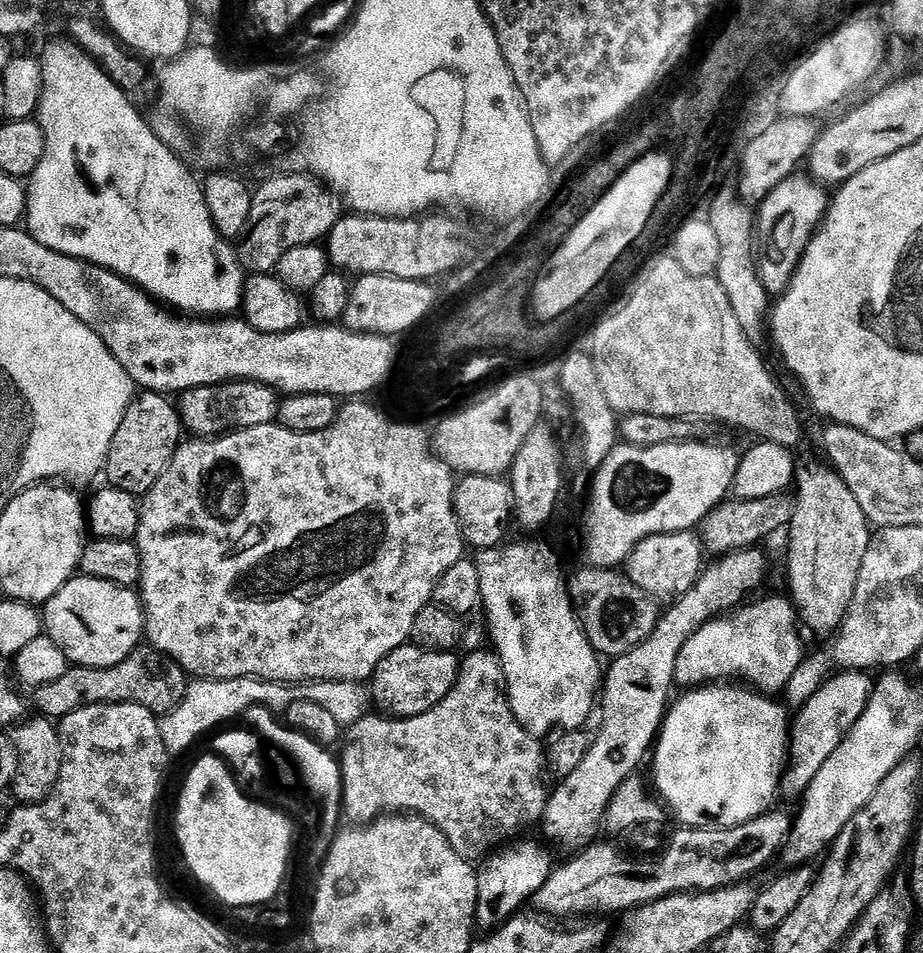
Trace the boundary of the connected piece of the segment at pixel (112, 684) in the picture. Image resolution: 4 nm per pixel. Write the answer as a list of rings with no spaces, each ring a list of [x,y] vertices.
[[[141,646],[122,662],[109,668],[69,667],[58,682],[50,682],[46,686],[35,689],[31,693],[32,700],[41,717],[51,718],[59,722],[66,714],[74,714],[74,710],[82,710],[95,704],[137,704],[146,706],[156,717],[168,716],[184,701],[188,692],[190,677],[184,669],[151,646]]]

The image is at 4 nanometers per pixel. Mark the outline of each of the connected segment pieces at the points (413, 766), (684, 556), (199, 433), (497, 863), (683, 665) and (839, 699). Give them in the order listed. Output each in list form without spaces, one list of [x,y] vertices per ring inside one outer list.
[[[491,651],[488,652],[472,652],[468,657],[465,655],[460,665],[456,685],[452,687],[450,694],[446,694],[446,698],[442,698],[442,702],[438,706],[434,706],[426,714],[407,718],[385,718],[383,715],[380,717],[369,714],[346,729],[342,736],[343,744],[345,743],[344,753],[339,753],[338,761],[343,780],[342,812],[344,816],[346,814],[353,820],[351,822],[353,825],[368,826],[373,821],[381,819],[385,814],[411,814],[413,817],[434,824],[461,858],[469,862],[480,862],[489,854],[495,853],[501,846],[523,837],[527,833],[524,832],[527,828],[532,828],[535,824],[537,827],[543,821],[550,795],[549,785],[544,785],[546,752],[541,741],[537,737],[531,736],[516,721],[516,715],[512,713],[512,708],[508,705],[508,693],[504,687],[504,669],[501,668],[499,659]]]
[[[695,531],[667,532],[651,536],[636,544],[636,549],[628,555],[626,561],[626,575],[630,582],[634,582],[634,586],[638,586],[657,601],[675,602],[682,594],[692,589],[705,567],[704,545]]]
[[[237,380],[179,393],[178,411],[180,423],[189,433],[193,432],[193,437],[215,438],[229,430],[277,423],[280,401],[277,389],[269,384],[259,384],[257,380]]]
[[[529,838],[521,839],[507,845],[506,850],[497,851],[489,855],[479,865],[476,877],[478,878],[478,902],[476,903],[476,922],[484,930],[495,930],[506,920],[521,911],[524,903],[531,901],[538,890],[550,878],[554,861],[552,856],[540,844],[535,844]]]
[[[772,596],[769,600],[760,600],[757,604],[749,603],[731,614],[725,614],[701,626],[696,633],[678,650],[678,662],[674,666],[676,684],[684,686],[708,686],[725,678],[741,676],[741,681],[755,686],[765,694],[776,694],[776,691],[787,689],[794,670],[798,670],[801,660],[805,659],[806,651],[800,645],[800,636],[796,633],[798,613],[791,601],[780,596]]]
[[[864,670],[837,671],[795,713],[794,723],[790,728],[790,759],[782,781],[785,793],[807,792],[810,782],[814,782],[818,770],[822,770],[822,765],[826,763],[826,758],[830,758],[830,754],[838,750],[854,722],[862,718],[874,687],[873,677],[868,676],[871,675]]]

